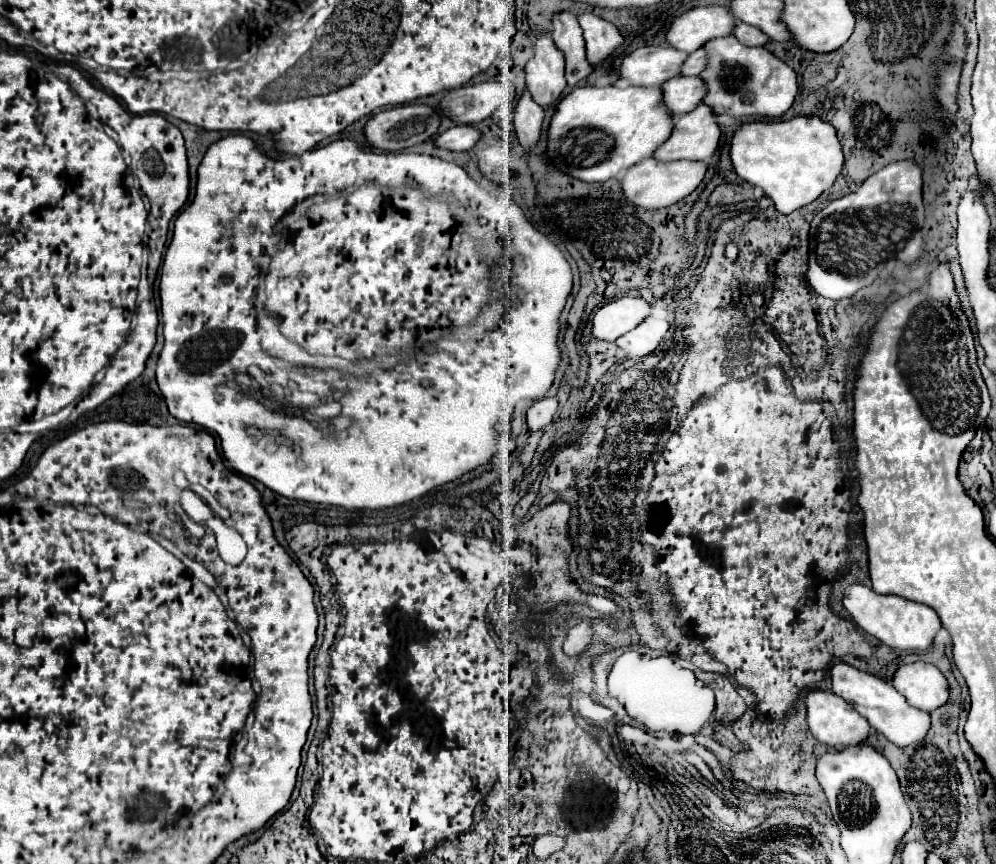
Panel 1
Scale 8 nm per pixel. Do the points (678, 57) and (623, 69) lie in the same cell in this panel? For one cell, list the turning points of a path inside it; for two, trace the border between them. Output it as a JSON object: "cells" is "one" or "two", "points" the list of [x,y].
{"cells":"one","points":[[651,64]]}

